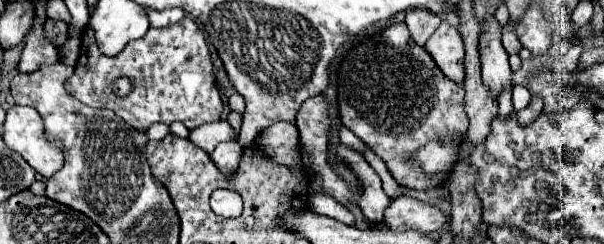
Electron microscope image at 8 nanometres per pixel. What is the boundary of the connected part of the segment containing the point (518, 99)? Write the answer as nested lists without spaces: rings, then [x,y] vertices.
[[[520,86],[520,92],[514,92],[512,94],[512,104],[514,104],[514,110],[522,110],[530,104],[530,92],[526,86]]]

